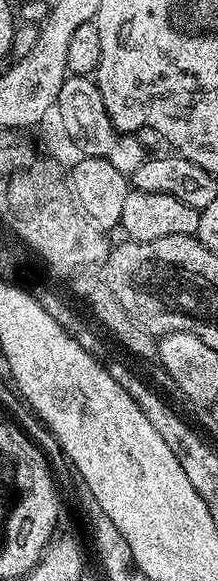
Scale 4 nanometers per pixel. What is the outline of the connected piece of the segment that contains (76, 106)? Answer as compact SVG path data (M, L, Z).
M71 74L64 79L54 111L55 114L58 113L59 130L82 150L85 158L108 159L114 169L129 177L142 165L142 161L148 158L145 144L140 142L137 136L119 133L114 127L109 114L106 113L101 90L91 76Z

